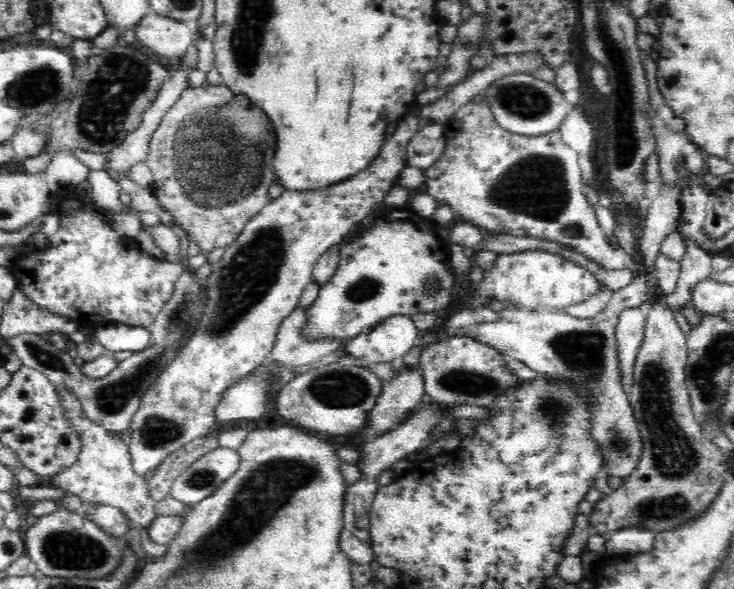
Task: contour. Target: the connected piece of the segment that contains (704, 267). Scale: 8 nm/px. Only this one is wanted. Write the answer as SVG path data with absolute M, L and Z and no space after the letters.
M683 233L682 239L686 241L686 254L680 260L681 271L677 287L672 294L665 295L664 298L668 306L675 311L688 306L688 302L692 302L692 286L696 286L698 281L704 280L713 272L714 253L706 252Z

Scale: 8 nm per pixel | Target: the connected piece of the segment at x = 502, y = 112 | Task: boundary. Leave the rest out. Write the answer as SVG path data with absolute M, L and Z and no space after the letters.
M514 74L496 80L484 93L484 101L490 105L490 110L501 128L508 132L524 136L540 136L560 129L564 120L573 109L572 104L562 96L562 92L552 83L536 80L531 74Z

